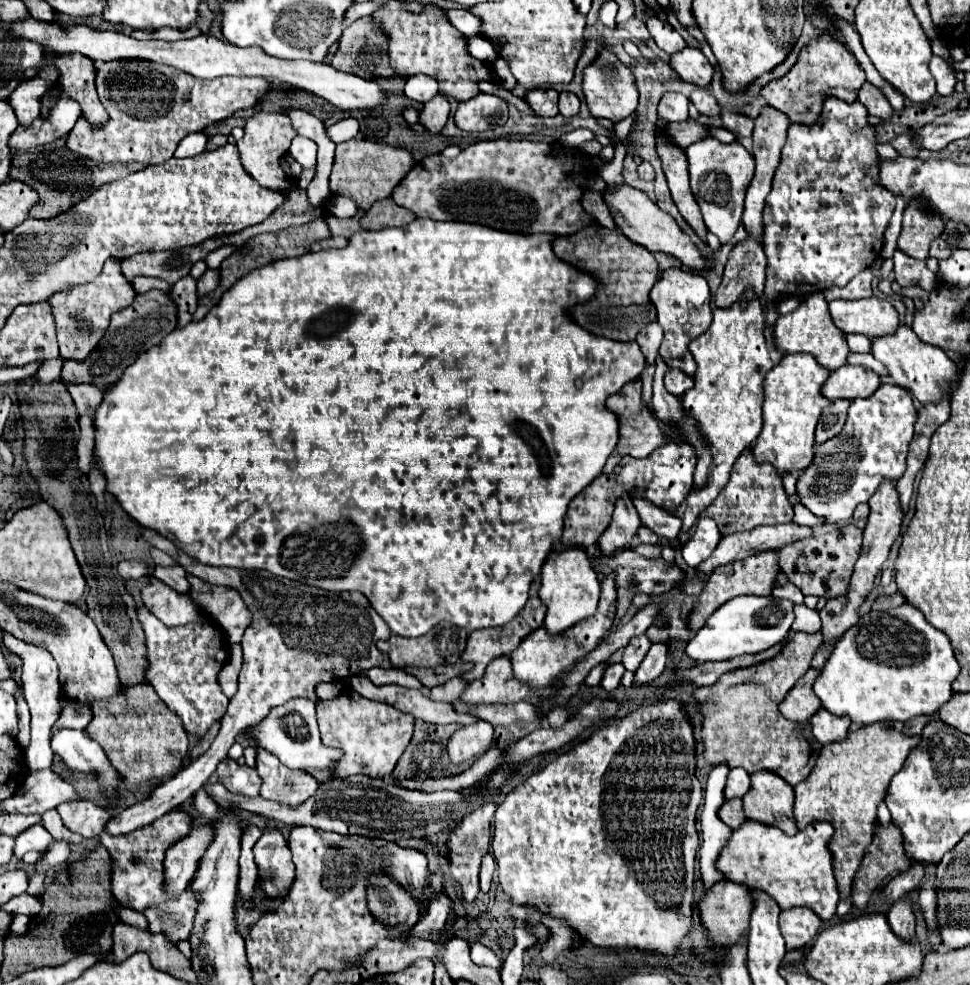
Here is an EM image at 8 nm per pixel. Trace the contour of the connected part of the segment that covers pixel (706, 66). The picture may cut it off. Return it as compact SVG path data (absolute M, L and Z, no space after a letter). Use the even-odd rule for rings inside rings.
M685 47L683 51L671 55L671 67L683 81L697 87L707 87L715 73L709 59L695 47Z

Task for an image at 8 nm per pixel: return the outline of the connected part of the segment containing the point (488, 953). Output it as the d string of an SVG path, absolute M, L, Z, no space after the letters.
M469 941L469 949L471 949L471 959L475 961L475 965L487 965L487 967L495 967L499 969L501 959L495 951L491 951L489 947L481 945L479 941Z

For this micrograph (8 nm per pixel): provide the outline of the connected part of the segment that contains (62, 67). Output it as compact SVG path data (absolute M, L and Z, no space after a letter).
M67 53L47 55L45 61L59 67L61 77L57 81L57 87L61 87L61 91L69 93L81 105L83 117L87 117L87 121L107 121L107 113L103 113L103 105L97 99L95 67L89 57L83 57L79 53Z

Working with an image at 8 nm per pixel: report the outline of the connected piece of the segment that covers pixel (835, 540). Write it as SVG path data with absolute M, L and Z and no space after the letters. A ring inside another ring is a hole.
M841 525L839 529L821 537L807 537L787 543L779 549L779 571L785 573L787 579L801 589L803 595L835 599L849 591L853 567L861 551L861 541L863 529L855 525Z

